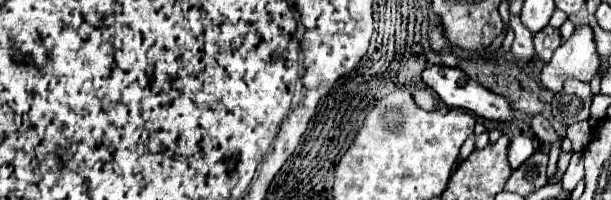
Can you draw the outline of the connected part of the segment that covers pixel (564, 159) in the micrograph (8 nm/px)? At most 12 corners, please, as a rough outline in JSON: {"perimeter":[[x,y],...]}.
{"perimeter":[[561,152],[557,163],[557,172],[551,181],[561,180],[569,165],[572,153]]}

